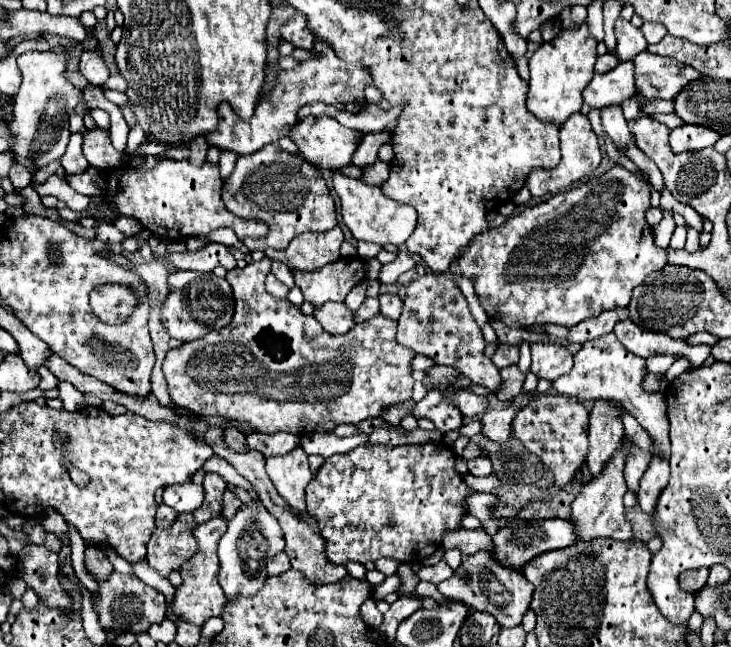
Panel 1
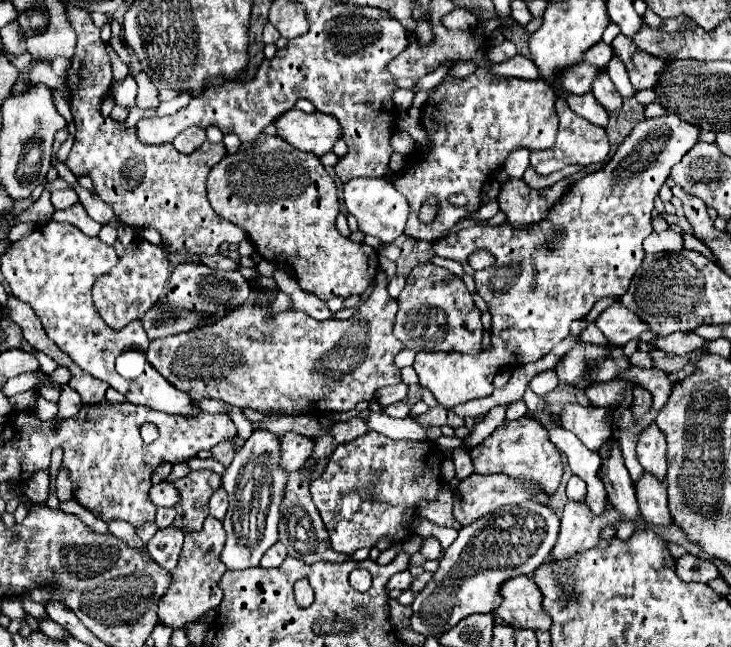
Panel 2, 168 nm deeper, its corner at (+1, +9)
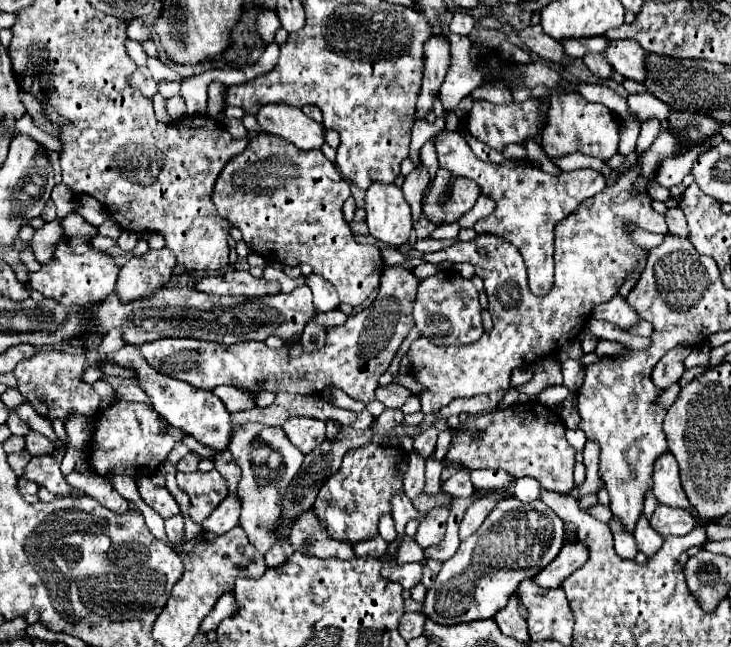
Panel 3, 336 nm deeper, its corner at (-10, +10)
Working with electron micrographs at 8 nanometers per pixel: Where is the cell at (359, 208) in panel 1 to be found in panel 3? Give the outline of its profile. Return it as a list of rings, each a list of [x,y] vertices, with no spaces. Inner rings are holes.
[[[371,183],[365,193],[365,211],[369,233],[389,245],[403,245],[411,235],[411,209],[401,187]]]

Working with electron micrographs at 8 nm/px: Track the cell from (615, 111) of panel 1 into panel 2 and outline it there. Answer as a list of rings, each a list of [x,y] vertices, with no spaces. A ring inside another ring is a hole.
[[[604,70],[604,74],[596,74],[596,82],[592,84],[592,92],[596,96],[596,100],[606,108],[606,110],[620,110],[622,106],[622,96],[618,94],[616,86],[612,84],[608,72]]]

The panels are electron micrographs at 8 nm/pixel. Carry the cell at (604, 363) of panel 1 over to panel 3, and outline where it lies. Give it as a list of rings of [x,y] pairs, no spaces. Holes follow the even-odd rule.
[[[665,451],[661,457],[657,457],[653,467],[653,493],[657,501],[691,511],[691,505],[679,483],[679,467],[671,451]]]

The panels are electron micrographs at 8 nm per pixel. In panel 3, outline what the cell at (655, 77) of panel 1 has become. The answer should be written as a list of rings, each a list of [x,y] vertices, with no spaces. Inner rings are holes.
[[[619,39],[611,41],[611,49],[607,49],[605,59],[611,63],[611,67],[633,81],[645,81],[647,75],[647,51],[641,49],[635,41]]]

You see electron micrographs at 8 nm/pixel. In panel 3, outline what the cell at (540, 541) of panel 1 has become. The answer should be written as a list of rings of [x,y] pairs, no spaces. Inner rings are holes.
[[[517,497],[499,501],[483,525],[443,563],[437,581],[427,591],[423,603],[427,617],[439,625],[495,617],[495,613],[509,603],[517,585],[547,567],[557,557],[563,543],[565,523],[541,499],[531,503],[521,503]]]

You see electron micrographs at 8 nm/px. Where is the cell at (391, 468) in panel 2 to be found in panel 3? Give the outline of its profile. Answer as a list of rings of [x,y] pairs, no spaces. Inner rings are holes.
[[[365,445],[349,449],[335,475],[331,475],[319,489],[315,499],[315,513],[327,525],[331,537],[349,545],[373,539],[379,535],[377,523],[381,515],[391,513],[391,497],[403,491],[403,475],[409,467],[411,453],[401,445]]]

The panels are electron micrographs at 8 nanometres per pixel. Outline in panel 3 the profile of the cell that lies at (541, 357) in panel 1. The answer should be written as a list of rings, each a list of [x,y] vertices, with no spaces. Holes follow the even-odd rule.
[[[669,125],[661,127],[653,145],[649,149],[645,149],[631,167],[627,167],[623,173],[619,173],[617,181],[613,185],[609,185],[605,191],[597,193],[595,197],[589,197],[587,201],[583,201],[575,209],[575,215],[571,213],[569,217],[565,217],[563,221],[557,223],[557,227],[555,227],[555,285],[553,285],[553,289],[547,297],[537,297],[531,291],[527,291],[525,261],[523,261],[519,249],[515,249],[515,245],[511,245],[503,237],[495,237],[491,233],[481,233],[469,243],[457,241],[447,249],[425,255],[425,259],[429,263],[441,263],[441,261],[461,263],[461,261],[467,261],[475,267],[475,273],[485,283],[485,293],[489,297],[489,313],[493,315],[493,329],[489,333],[483,333],[483,337],[479,341],[475,341],[471,345],[459,345],[459,347],[455,347],[455,345],[437,347],[423,337],[413,341],[411,349],[407,351],[407,357],[411,361],[411,375],[425,387],[425,393],[419,395],[423,413],[439,411],[441,407],[445,407],[447,403],[451,403],[457,397],[475,397],[475,395],[481,395],[481,393],[505,391],[507,381],[511,377],[511,371],[515,367],[521,367],[521,361],[523,361],[523,365],[533,365],[539,359],[545,359],[545,357],[553,355],[555,351],[559,351],[565,343],[575,341],[577,335],[583,331],[583,321],[587,321],[591,317],[593,309],[599,303],[605,303],[611,297],[615,297],[617,291],[621,289],[623,281],[627,279],[627,275],[643,273],[645,263],[647,263],[647,251],[631,241],[627,225],[637,225],[645,231],[667,233],[665,217],[659,215],[657,211],[653,211],[653,207],[651,207],[653,197],[647,193],[647,189],[655,181],[655,175],[659,171],[661,161],[677,157],[679,149],[683,149],[683,145],[691,145],[691,141],[687,141],[687,137],[673,133]],[[639,177],[647,179],[643,189],[637,189],[637,185],[635,185]],[[479,247],[487,249],[489,255],[479,257],[479,253],[477,253]]]

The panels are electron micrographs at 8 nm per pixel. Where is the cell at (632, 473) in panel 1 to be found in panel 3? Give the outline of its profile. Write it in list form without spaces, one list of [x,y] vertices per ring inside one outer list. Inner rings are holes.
[[[675,347],[661,357],[661,361],[653,367],[653,373],[651,373],[651,379],[657,389],[663,391],[679,381],[679,377],[683,375],[683,359],[689,353],[691,353],[691,347]]]

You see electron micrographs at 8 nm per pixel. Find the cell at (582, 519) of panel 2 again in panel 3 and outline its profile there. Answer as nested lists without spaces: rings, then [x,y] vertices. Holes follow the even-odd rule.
[[[569,537],[563,549],[559,551],[559,557],[555,557],[555,561],[551,561],[551,565],[547,565],[547,569],[543,569],[539,577],[535,577],[535,583],[539,583],[545,589],[559,587],[559,583],[567,579],[567,575],[583,567],[587,559],[589,559],[587,545],[583,545],[577,537]]]

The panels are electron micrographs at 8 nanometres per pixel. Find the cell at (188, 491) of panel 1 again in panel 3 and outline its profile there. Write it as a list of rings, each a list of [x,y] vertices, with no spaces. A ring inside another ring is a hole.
[[[143,477],[143,481],[139,481],[137,487],[139,487],[141,499],[143,499],[147,505],[151,505],[163,519],[173,517],[173,515],[179,513],[177,501],[173,499],[173,495],[171,495],[165,487],[153,485],[153,481],[147,479],[147,477]]]

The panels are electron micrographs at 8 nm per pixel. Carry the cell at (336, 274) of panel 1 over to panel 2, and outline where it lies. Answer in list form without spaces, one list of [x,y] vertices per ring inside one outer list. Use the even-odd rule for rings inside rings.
[[[260,134],[256,142],[244,142],[236,154],[228,154],[216,164],[208,174],[208,200],[220,218],[246,230],[248,240],[264,260],[292,266],[300,278],[300,288],[316,294],[320,300],[330,300],[334,296],[362,296],[378,274],[378,252],[364,242],[356,243],[340,236],[336,230],[334,220],[340,212],[338,192],[320,158],[296,150],[280,136]]]

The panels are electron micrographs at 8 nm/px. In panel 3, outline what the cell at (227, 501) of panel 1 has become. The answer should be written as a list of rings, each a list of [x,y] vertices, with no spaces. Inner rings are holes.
[[[227,495],[211,513],[211,517],[207,517],[207,521],[203,521],[203,529],[211,531],[211,533],[227,533],[229,529],[233,529],[235,525],[239,525],[239,499],[235,495]]]

